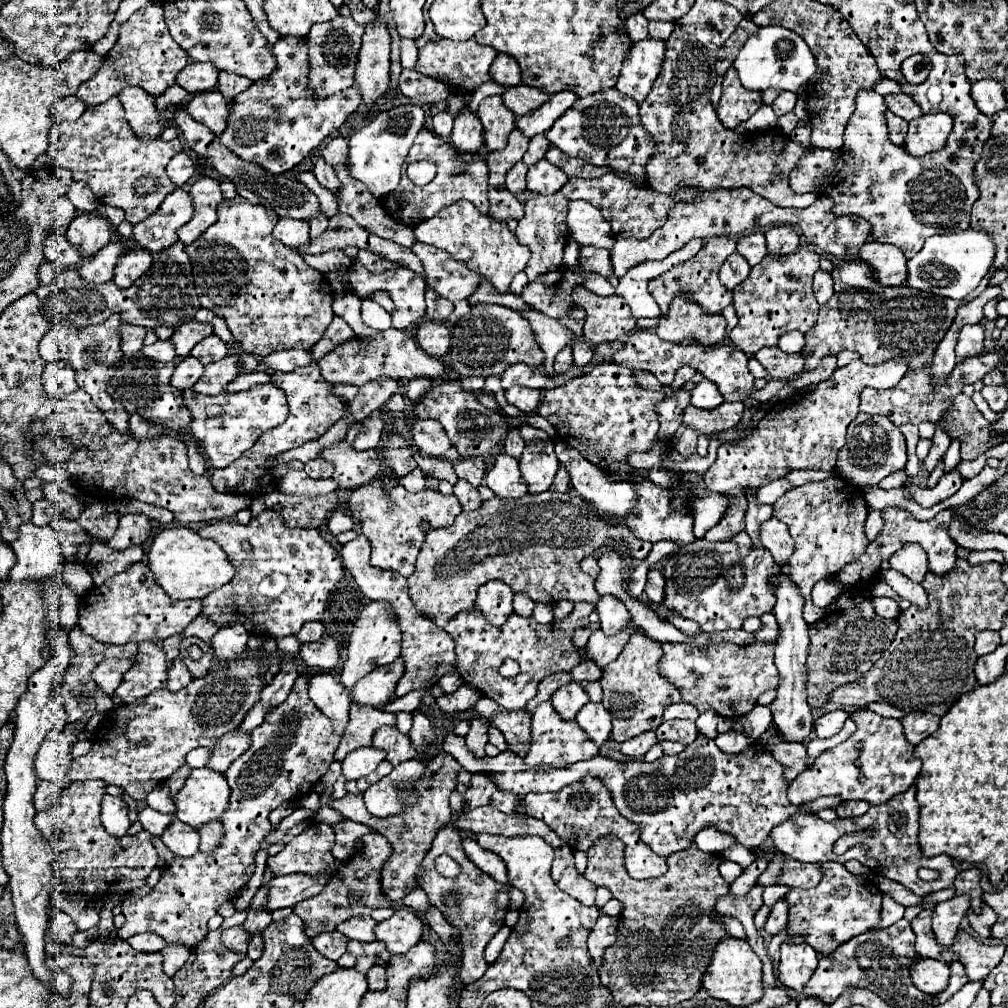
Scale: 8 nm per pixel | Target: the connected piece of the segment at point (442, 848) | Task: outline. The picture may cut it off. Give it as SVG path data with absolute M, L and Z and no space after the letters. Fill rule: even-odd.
M445 825L445 829L439 829L431 851L427 853L427 857L421 863L421 869L417 873L417 885L427 893L429 903L433 907L437 907L443 917L453 925L459 927L461 931L461 945L463 945L463 957L461 957L461 965L459 965L459 979L461 983L473 983L477 979L483 977L485 969L489 967L483 959L483 951L487 947L487 943L491 941L491 937L503 927L503 919L509 907L509 885L501 885L497 881L493 881L491 877L483 875L481 869L477 865L473 865L461 845L461 837L459 831L453 825ZM439 855L449 855L451 859L455 859L461 867L461 873L453 879L443 877L435 871L435 857Z

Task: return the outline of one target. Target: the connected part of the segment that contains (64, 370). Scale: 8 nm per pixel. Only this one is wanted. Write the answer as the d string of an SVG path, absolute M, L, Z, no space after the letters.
M53 361L45 365L43 387L51 397L63 397L77 389L75 373L67 361Z

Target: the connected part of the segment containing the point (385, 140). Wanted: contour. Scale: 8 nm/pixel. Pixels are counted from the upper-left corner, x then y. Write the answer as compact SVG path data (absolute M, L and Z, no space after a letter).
M401 105L391 111L379 113L367 127L359 129L349 139L349 175L365 183L371 195L377 199L381 199L385 193L391 193L399 185L401 165L423 123L425 111L419 105Z

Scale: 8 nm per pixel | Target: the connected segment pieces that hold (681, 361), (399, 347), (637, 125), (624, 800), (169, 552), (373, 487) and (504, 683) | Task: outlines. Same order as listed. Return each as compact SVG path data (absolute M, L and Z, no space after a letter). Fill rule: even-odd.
M637 329L635 333L631 333L627 337L627 343L613 355L613 363L635 369L635 371L649 371L663 385L671 385L677 369L681 369L683 365L691 365L695 371L699 371L701 375L705 375L709 381L717 385L725 401L745 401L753 391L753 375L747 369L747 361L749 357L731 343L705 347L693 341L693 343L677 345L661 339L655 331L649 331L649 329Z
M387 329L373 337L353 337L333 349L333 353L327 353L317 365L321 369L321 375L331 385L355 385L361 387L367 381L377 379L379 375L389 375L393 379L413 379L413 377L429 377L435 379L443 375L445 367L435 357L429 357L423 353L423 349L417 345L415 339L411 339L409 333L399 329Z
M615 87L577 99L573 107L549 129L547 139L569 157L579 157L597 167L607 165L611 169L625 169L647 187L645 161L653 153L653 141L645 129L641 129L639 103L631 97L625 97Z
M447 735L443 749L455 757L471 775L483 773L499 787L513 795L525 797L529 791L559 791L565 785L581 781L587 775L599 777L611 791L619 813L641 827L641 839L659 855L669 857L687 849L695 835L705 827L717 827L729 833L747 849L761 845L773 827L787 821L799 809L787 799L787 781L783 767L773 759L765 741L753 743L741 755L721 753L715 741L699 735L681 755L661 757L659 761L627 761L619 763L607 757L593 757L569 769L529 769L521 757L503 751L497 757L477 759L459 735Z
M189 527L163 529L153 539L149 549L149 569L153 571L157 585L163 587L173 601L203 599L211 591L229 583L235 575L235 567L231 565L227 553L213 539L203 539Z
M381 479L357 487L351 493L348 507L351 516L359 519L363 535L367 535L367 539L371 541L371 565L379 569L397 571L403 577L411 577L415 571L415 559L425 541L425 531L421 529L421 523L429 523L431 529L449 527L461 513L461 505L455 495L445 497L439 491L431 489L409 493L401 485L397 485L393 491L385 491Z
M575 603L573 613L563 621L553 621L549 625L541 625L535 619L525 619L519 615L509 617L509 621L497 629L485 621L483 613L471 609L469 613L459 613L445 625L445 631L453 633L455 653L457 653L457 671L463 681L479 691L483 691L489 699L497 701L501 707L517 711L525 709L527 701L535 697L537 685L543 677L553 675L557 671L571 671L579 661L579 651L573 645L573 631L577 627L589 625L589 615L595 609L593 603ZM511 657L519 663L521 673L513 679L505 679L499 675L501 663Z

